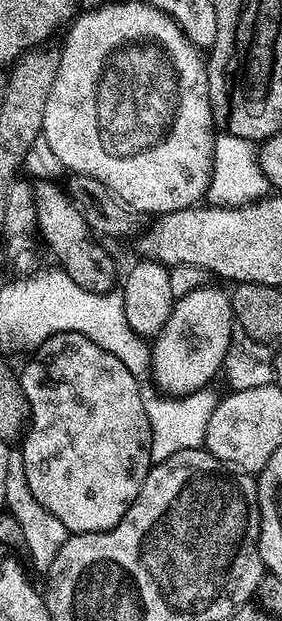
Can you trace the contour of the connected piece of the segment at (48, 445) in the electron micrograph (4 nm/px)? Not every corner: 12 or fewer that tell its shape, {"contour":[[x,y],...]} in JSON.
{"contour":[[77,332],[19,369],[30,492],[108,532],[152,469],[141,381]]}

